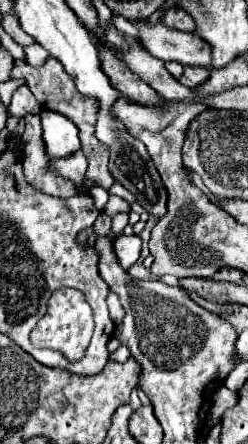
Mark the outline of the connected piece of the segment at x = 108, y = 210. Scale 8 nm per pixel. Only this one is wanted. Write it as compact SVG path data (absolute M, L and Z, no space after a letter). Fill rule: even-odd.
M109 192L109 202L107 202L107 206L105 206L105 214L113 216L115 212L129 212L129 202L125 202L123 198L113 196L113 194Z

